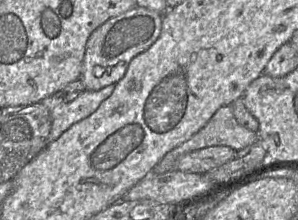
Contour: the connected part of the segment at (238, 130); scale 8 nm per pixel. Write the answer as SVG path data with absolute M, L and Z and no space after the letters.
M230 106L220 107L191 138L169 151L153 168L153 172L163 174L175 170L177 161L190 152L212 147L227 146L239 151L258 140L258 134L236 121Z

